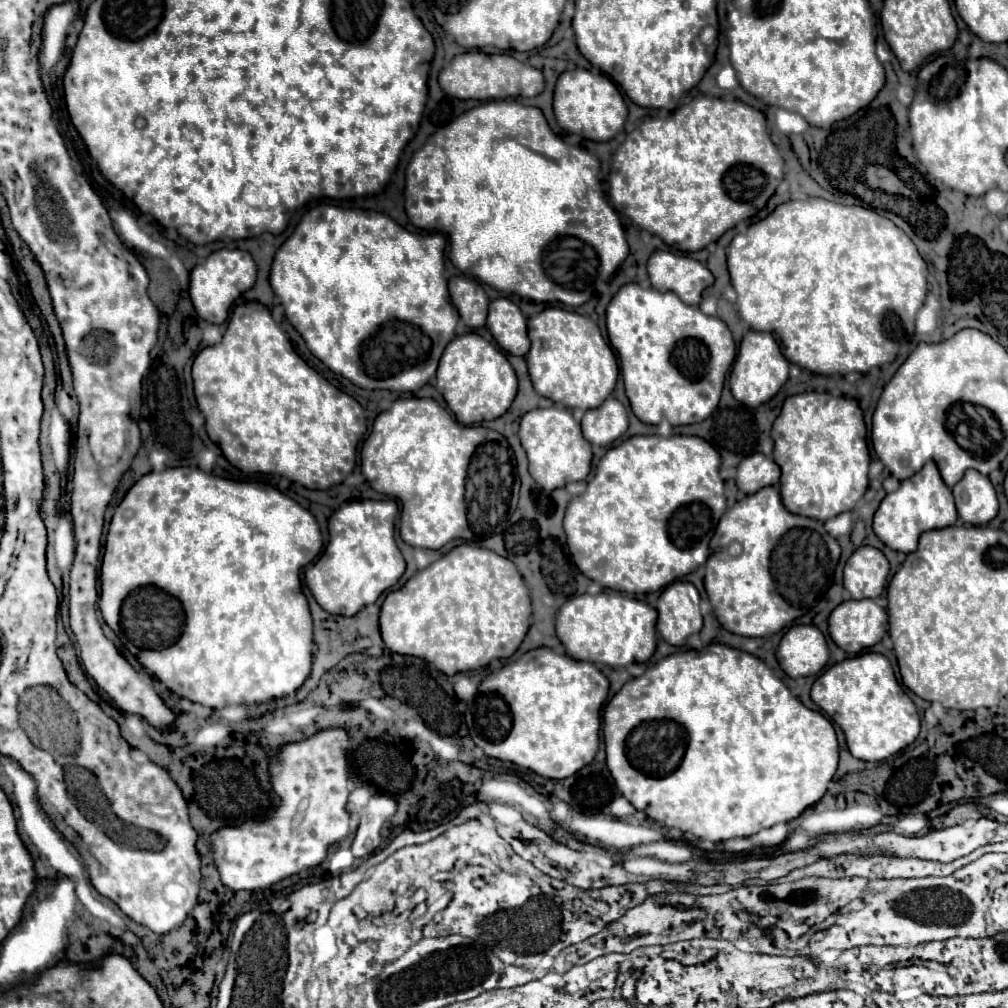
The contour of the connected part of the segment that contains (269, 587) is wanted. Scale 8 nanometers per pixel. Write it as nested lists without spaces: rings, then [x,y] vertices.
[[[167,468],[161,472],[150,472],[142,476],[118,504],[104,544],[104,558],[100,568],[100,612],[106,624],[116,632],[128,650],[134,650],[140,664],[172,692],[192,702],[210,708],[222,706],[250,706],[276,698],[284,698],[296,692],[312,670],[312,616],[308,600],[302,592],[300,570],[308,566],[322,550],[322,534],[316,518],[292,498],[280,490],[258,482],[234,482],[214,474],[206,474],[198,468]]]

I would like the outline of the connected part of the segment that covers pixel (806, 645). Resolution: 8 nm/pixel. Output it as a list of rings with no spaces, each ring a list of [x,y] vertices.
[[[792,626],[782,636],[776,656],[790,678],[818,674],[828,662],[826,638],[816,626]]]

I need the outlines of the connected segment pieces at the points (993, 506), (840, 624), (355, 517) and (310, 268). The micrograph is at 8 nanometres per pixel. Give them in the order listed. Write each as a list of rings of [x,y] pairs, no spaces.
[[[966,470],[964,478],[952,488],[952,494],[964,524],[985,526],[998,514],[996,490],[990,480],[976,470]]]
[[[846,600],[828,618],[830,638],[848,654],[860,654],[882,640],[888,614],[874,600]]]
[[[352,500],[330,516],[330,542],[320,560],[306,570],[306,584],[324,610],[354,616],[366,604],[374,604],[384,590],[400,580],[406,566],[394,542],[396,514],[398,506],[394,500]]]
[[[318,204],[302,216],[302,220],[296,226],[296,230],[292,232],[292,236],[276,250],[272,270],[270,270],[270,286],[282,302],[288,322],[304,338],[308,350],[318,360],[322,360],[334,374],[340,374],[342,378],[348,378],[352,384],[366,388],[366,390],[386,388],[386,390],[396,390],[396,392],[416,392],[436,374],[438,360],[440,360],[446,344],[454,338],[454,328],[458,324],[458,312],[450,302],[448,284],[444,278],[446,245],[447,239],[442,233],[432,232],[426,236],[412,234],[412,232],[404,230],[400,224],[396,224],[390,216],[380,214],[380,212],[346,210],[346,208],[338,208],[332,204]]]

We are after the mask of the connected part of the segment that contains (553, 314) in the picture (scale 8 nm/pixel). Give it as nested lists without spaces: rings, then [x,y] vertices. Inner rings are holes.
[[[546,308],[540,314],[528,318],[528,338],[532,342],[526,354],[530,380],[540,396],[550,398],[566,408],[596,408],[614,390],[618,378],[618,362],[602,338],[600,328],[588,316],[564,310]]]

